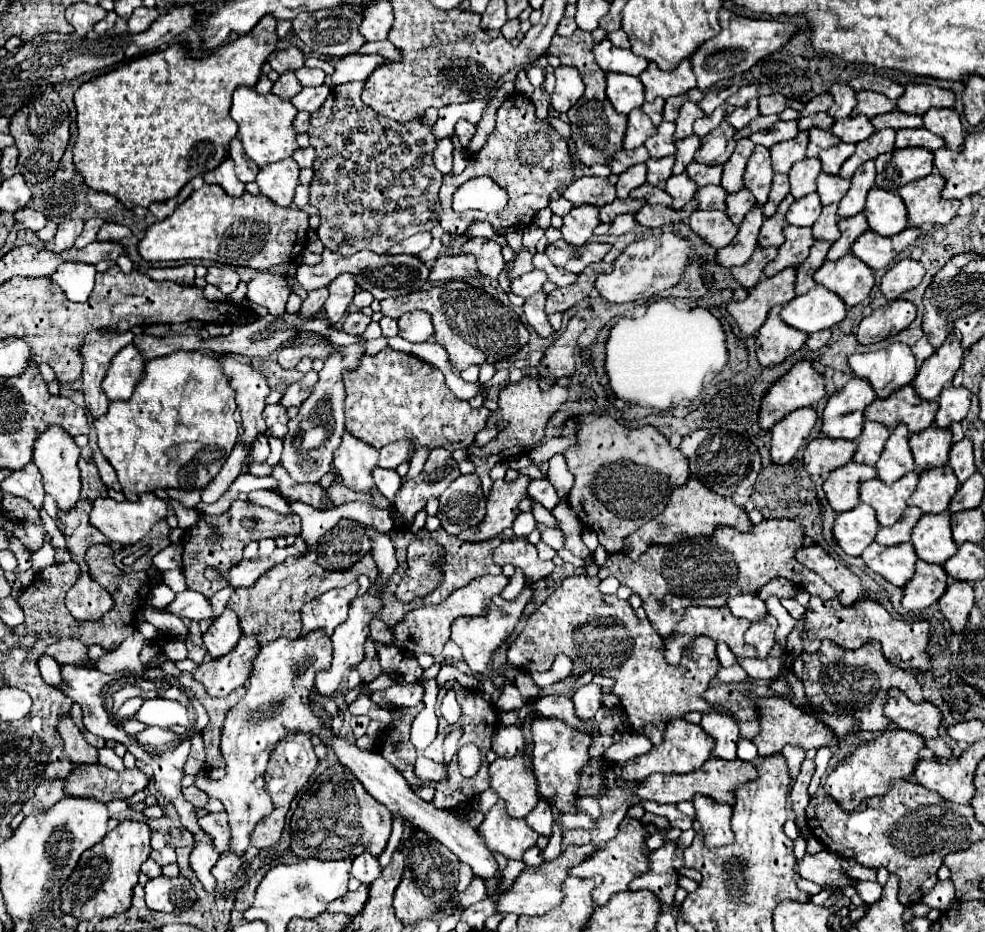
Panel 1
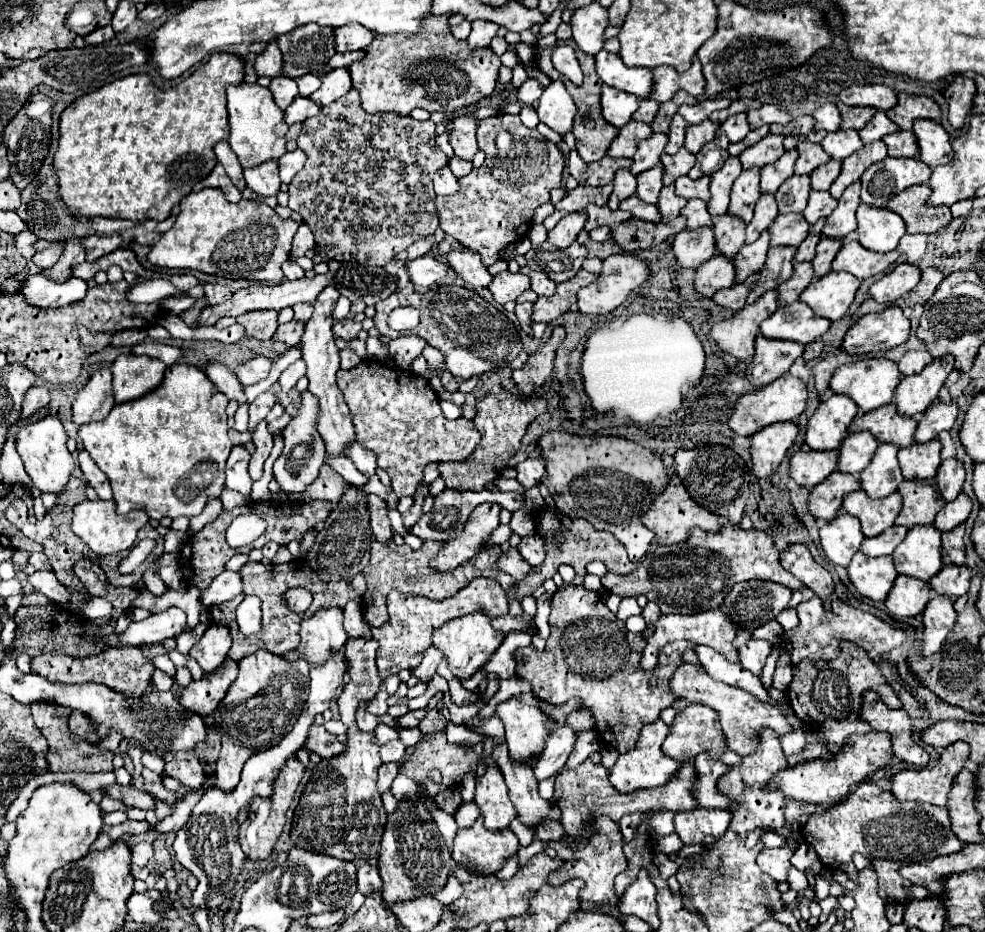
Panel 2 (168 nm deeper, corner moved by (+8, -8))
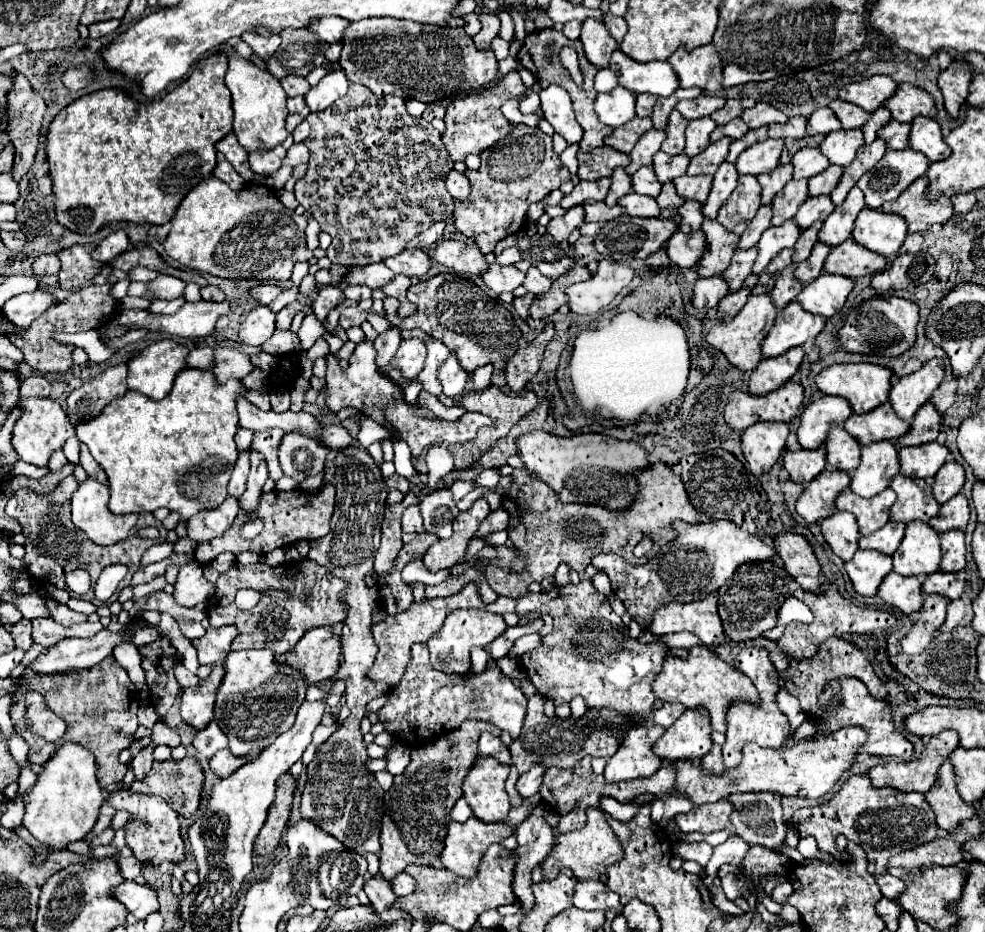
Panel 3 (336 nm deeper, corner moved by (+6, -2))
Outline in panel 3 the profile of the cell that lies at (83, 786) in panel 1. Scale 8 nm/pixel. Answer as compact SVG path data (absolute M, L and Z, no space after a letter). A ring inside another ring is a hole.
M118 790L110 798L110 806L116 810L126 810L130 814L130 822L146 824L148 828L126 828L126 846L134 852L138 862L160 866L162 862L182 862L184 860L184 840L180 834L180 820L178 814L158 796L146 794L132 794L130 790ZM138 810L140 812L134 812Z

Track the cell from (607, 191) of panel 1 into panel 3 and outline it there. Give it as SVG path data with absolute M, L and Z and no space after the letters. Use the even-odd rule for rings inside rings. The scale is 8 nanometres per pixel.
M610 178L598 180L598 182L580 182L574 186L570 194L566 194L560 202L564 210L570 210L572 206L582 204L584 200L604 200L610 190Z

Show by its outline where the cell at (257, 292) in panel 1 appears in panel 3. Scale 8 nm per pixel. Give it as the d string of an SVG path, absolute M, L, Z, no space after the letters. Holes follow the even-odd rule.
M258 306L240 324L238 336L240 336L240 340L244 344L262 346L274 334L274 330L276 330L276 326L274 326L274 314L266 306Z

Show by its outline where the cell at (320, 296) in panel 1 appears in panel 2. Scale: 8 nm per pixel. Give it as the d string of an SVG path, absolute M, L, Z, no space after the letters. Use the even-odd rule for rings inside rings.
M290 320L288 324L278 326L276 336L272 340L280 340L280 342L286 342L290 346L296 346L296 344L300 344L304 328L306 328L306 324L302 320Z

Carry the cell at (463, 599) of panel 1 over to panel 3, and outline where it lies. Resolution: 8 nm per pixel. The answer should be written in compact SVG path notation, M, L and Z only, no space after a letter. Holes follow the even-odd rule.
M468 584L464 586L460 592L448 596L448 598L434 598L434 600L424 600L424 602L412 602L412 606L404 612L398 612L394 616L388 616L386 622L382 624L376 624L374 626L374 642L378 646L378 656L374 660L374 666L368 670L368 678L378 682L386 682L390 686L396 686L410 662L410 648L412 644L416 642L426 642L432 634L436 634L442 624L444 624L444 618L452 612L452 610L458 610L458 608L484 608L484 610L490 610L490 612L496 612L496 614L506 614L506 612L514 612L514 600L512 598L506 598L506 596L498 596L498 600L490 606L484 606L484 602L480 600L478 592L476 592L476 586L474 584Z

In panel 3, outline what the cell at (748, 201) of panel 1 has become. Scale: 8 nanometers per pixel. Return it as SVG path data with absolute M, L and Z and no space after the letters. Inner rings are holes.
M704 220L702 232L706 234L706 252L698 262L698 276L718 276L728 268L740 238L720 226L716 220Z

